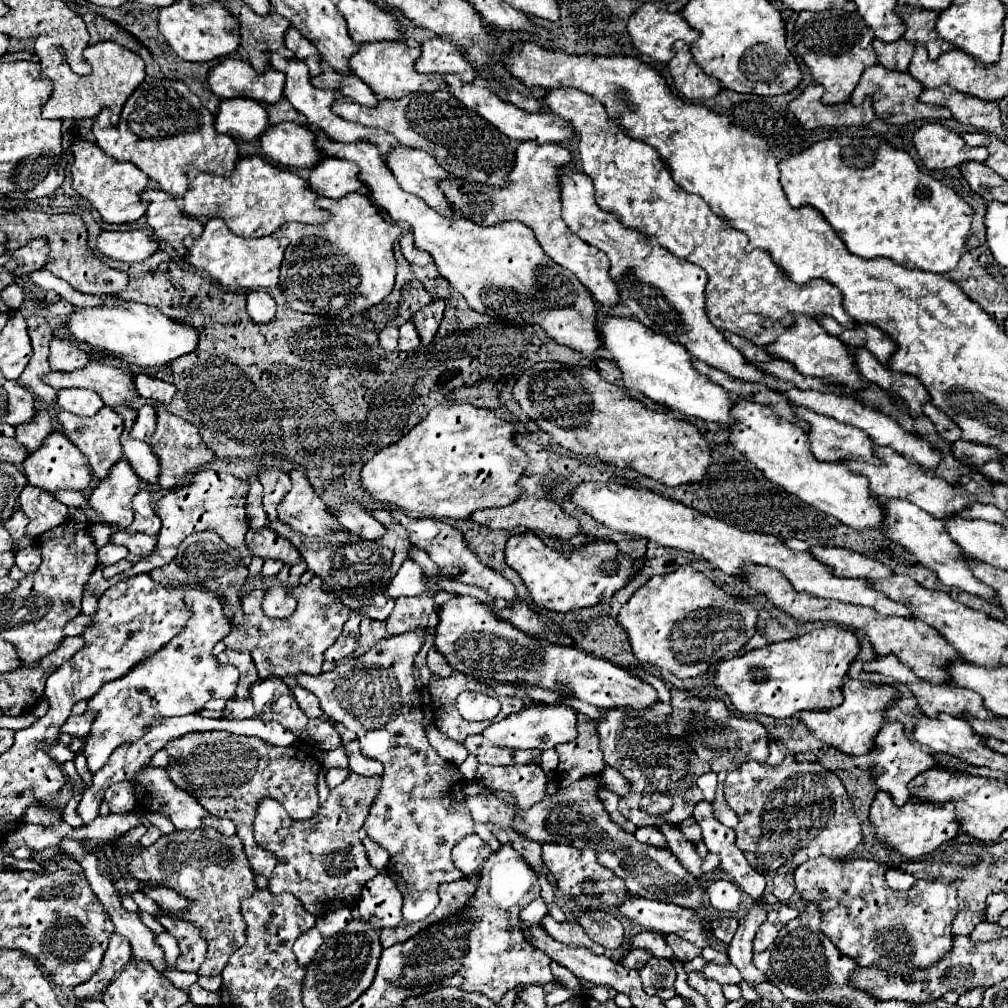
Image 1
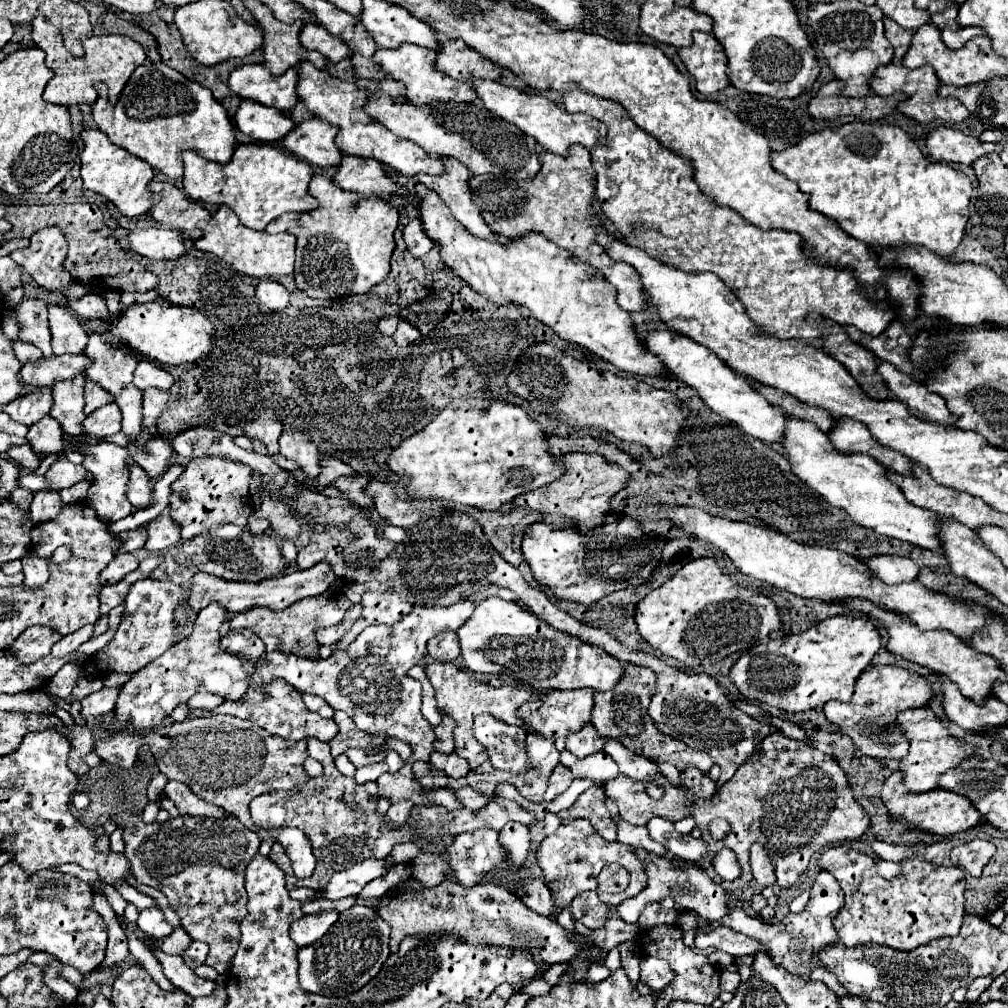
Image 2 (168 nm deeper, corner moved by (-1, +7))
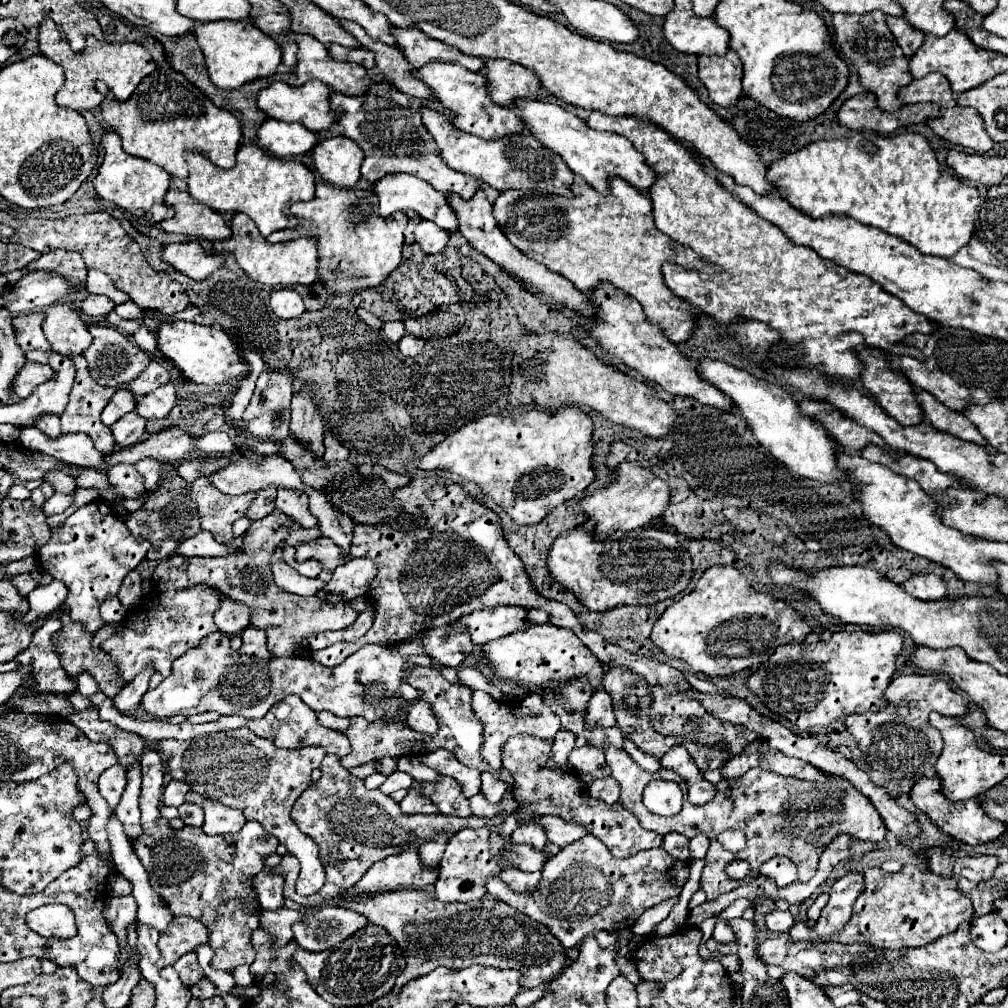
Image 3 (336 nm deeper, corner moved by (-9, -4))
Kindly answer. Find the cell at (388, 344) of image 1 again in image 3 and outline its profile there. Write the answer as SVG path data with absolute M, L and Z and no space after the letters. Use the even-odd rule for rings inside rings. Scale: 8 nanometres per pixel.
M386 322L386 324L384 324L384 332L386 332L386 336L388 336L392 342L398 342L400 336L406 334L402 322Z

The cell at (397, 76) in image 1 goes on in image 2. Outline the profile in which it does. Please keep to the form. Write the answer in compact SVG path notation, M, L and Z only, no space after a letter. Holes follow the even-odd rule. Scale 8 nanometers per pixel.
M406 43L400 49L378 49L374 55L374 61L382 67L384 73L388 73L392 79L402 81L406 85L408 101L414 105L428 105L432 101L442 101L442 103L474 103L476 101L476 91L472 89L472 85L464 81L456 81L436 69L436 51L432 49Z

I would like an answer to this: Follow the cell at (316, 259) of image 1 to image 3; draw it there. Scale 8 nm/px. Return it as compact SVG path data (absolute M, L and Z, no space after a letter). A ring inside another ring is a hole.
M320 182L316 186L314 200L296 202L292 204L290 212L300 218L300 224L295 228L276 231L267 240L275 244L299 237L316 238L320 256L318 274L330 274L330 280L324 280L322 286L334 294L382 286L402 262L402 232L408 218L404 212L382 218L376 212L376 196L372 196L370 190L336 188L332 184Z

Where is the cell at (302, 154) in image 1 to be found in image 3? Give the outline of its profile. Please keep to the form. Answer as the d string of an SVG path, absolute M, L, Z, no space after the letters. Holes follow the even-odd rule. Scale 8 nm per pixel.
M344 136L318 142L312 150L312 160L322 180L328 184L352 188L360 178L362 152L354 140Z

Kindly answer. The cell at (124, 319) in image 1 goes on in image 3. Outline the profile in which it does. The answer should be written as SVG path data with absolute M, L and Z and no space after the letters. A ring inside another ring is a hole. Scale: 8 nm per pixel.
M164 322L156 330L156 344L164 358L174 362L180 374L198 384L224 384L248 374L244 358L238 356L236 344L230 336L214 326L196 322Z

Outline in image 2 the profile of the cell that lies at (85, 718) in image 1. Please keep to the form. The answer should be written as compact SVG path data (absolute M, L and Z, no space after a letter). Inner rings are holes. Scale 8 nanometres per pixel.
M104 687L98 693L88 695L82 699L82 717L84 719L94 719L98 715L110 713L116 707L116 697L122 687Z

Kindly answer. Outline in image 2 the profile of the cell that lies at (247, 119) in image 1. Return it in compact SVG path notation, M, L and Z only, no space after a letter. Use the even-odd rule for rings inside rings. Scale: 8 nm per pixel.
M244 99L240 103L234 121L244 135L250 135L252 139L258 139L262 143L280 141L294 129L290 117L274 107L266 107L250 99Z

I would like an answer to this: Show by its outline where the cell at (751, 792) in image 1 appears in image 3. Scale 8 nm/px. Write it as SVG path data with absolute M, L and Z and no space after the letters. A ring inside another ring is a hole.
M606 748L604 754L608 760L608 766L612 768L612 778L618 780L620 784L622 806L638 818L644 830L654 830L658 834L680 832L686 836L696 836L700 832L708 836L710 842L716 838L716 834L724 832L726 828L740 828L746 834L748 844L744 850L736 854L714 852L714 844L710 844L706 866L700 878L700 888L706 892L708 900L714 900L720 894L732 892L736 888L736 884L730 884L724 872L730 860L746 860L750 862L752 872L756 872L756 860L766 860L772 856L786 856L798 866L798 880L808 882L816 872L820 852L830 844L830 840L834 840L834 836L848 834L862 842L864 840L880 842L886 836L884 822L880 820L880 814L872 808L872 804L868 804L868 798L856 792L856 788L852 788L848 780L844 780L842 776L832 776L832 774L826 774L828 778L820 782L810 782L810 780L800 780L792 776L772 774L762 768L752 768L740 778L722 780L716 786L718 788L716 798L704 806L694 806L688 802L688 798L684 798L684 806L680 814L668 816L668 818L654 816L642 804L642 790L646 788L646 784L650 780L674 780L680 784L682 792L686 794L684 780L676 776L672 770L660 770L656 774L650 774L642 770L624 750L618 750L618 748Z

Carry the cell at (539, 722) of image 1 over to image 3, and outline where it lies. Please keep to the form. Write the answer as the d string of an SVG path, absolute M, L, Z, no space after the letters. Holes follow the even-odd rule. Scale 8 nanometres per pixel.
M596 690L584 710L584 726L592 730L592 728L608 728L614 724L616 720L612 712L612 698L604 690Z

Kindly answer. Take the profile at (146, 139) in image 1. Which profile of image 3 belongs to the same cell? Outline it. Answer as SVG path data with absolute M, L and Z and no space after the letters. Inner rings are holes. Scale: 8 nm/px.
M170 64L158 66L148 74L126 102L114 100L112 94L100 104L104 120L122 138L124 152L162 166L168 174L186 178L186 152L200 152L220 168L232 168L242 138L240 122L226 110L212 104L194 84L190 84Z

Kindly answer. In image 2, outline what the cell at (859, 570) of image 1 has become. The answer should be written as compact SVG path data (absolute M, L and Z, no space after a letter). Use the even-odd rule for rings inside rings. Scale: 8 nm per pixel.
M878 555L864 561L872 573L876 573L884 583L896 585L904 581L914 581L920 573L920 565L912 559L898 557L898 555Z

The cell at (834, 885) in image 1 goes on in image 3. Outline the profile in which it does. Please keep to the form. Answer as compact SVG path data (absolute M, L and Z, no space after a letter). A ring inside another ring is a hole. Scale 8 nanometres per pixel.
M906 864L898 874L888 874L880 868L866 868L862 874L866 888L852 908L852 918L844 930L828 940L842 944L864 942L886 950L918 948L956 932L964 920L972 920L972 902L958 888L956 876L944 878L920 864Z

